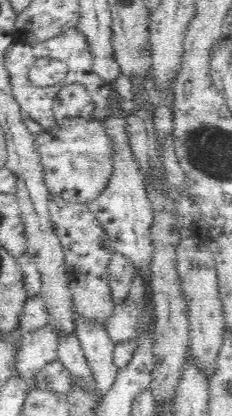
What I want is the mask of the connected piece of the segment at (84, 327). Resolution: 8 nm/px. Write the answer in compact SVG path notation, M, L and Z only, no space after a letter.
M82 316L75 318L75 333L91 367L97 395L103 396L114 385L119 370L113 362L115 343L104 323L88 323Z

